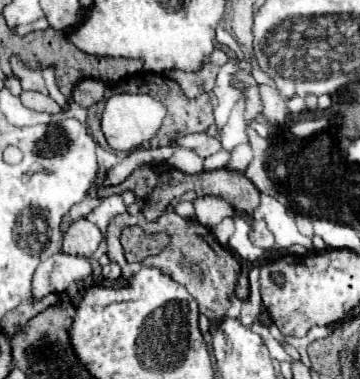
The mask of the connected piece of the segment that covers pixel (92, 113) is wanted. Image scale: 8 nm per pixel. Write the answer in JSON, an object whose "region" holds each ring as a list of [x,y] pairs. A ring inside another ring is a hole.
{"region":[[[93,106],[91,110],[89,110],[89,116],[87,116],[87,130],[89,130],[89,134],[105,148],[105,150],[109,150],[109,152],[113,152],[113,148],[107,144],[107,140],[105,140],[105,136],[101,134],[101,128],[99,128],[99,118],[101,118],[101,110],[103,110],[103,106]]]}

